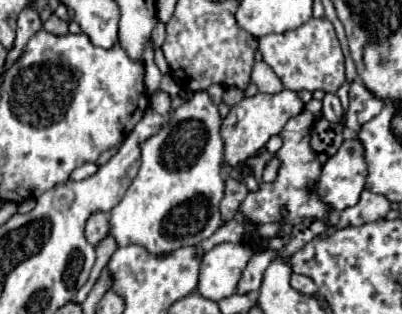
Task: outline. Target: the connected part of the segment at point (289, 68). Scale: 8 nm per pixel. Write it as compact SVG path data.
M311 18L303 26L283 32L283 34L269 34L259 40L259 50L263 60L273 68L273 72L281 78L283 86L301 92L301 90L323 90L323 92L337 92L339 86L345 82L345 60L335 36L333 24L329 20L315 20Z

